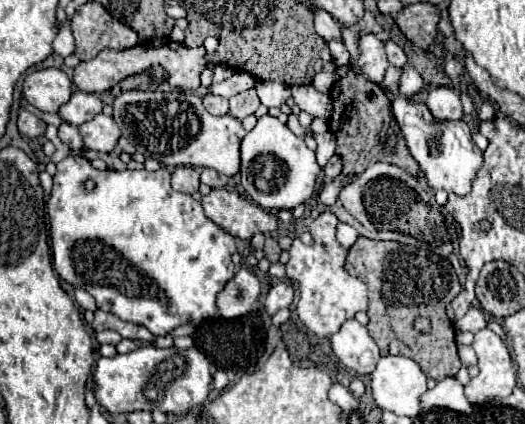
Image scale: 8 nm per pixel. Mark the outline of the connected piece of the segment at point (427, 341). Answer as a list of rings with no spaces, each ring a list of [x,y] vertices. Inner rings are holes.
[[[359,236],[357,242],[349,248],[345,270],[367,284],[367,296],[369,296],[367,328],[371,330],[371,334],[375,338],[381,338],[393,332],[391,334],[393,338],[377,340],[381,356],[389,356],[391,350],[399,350],[417,360],[425,376],[435,380],[443,380],[447,376],[457,374],[457,370],[461,368],[461,360],[457,356],[455,330],[445,314],[445,308],[461,292],[461,284],[449,260],[425,248],[415,248],[393,240],[379,242]],[[419,316],[429,318],[431,322],[429,334],[419,334],[413,328],[413,320]]]

